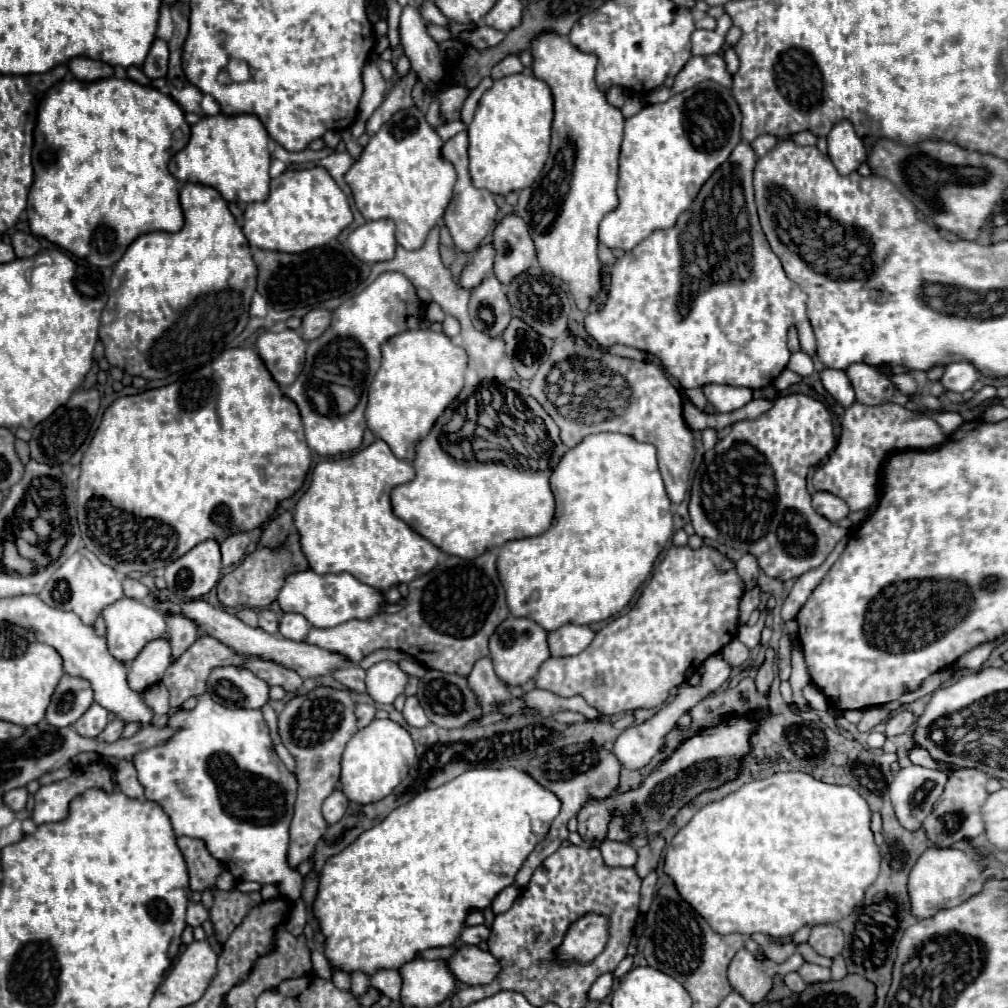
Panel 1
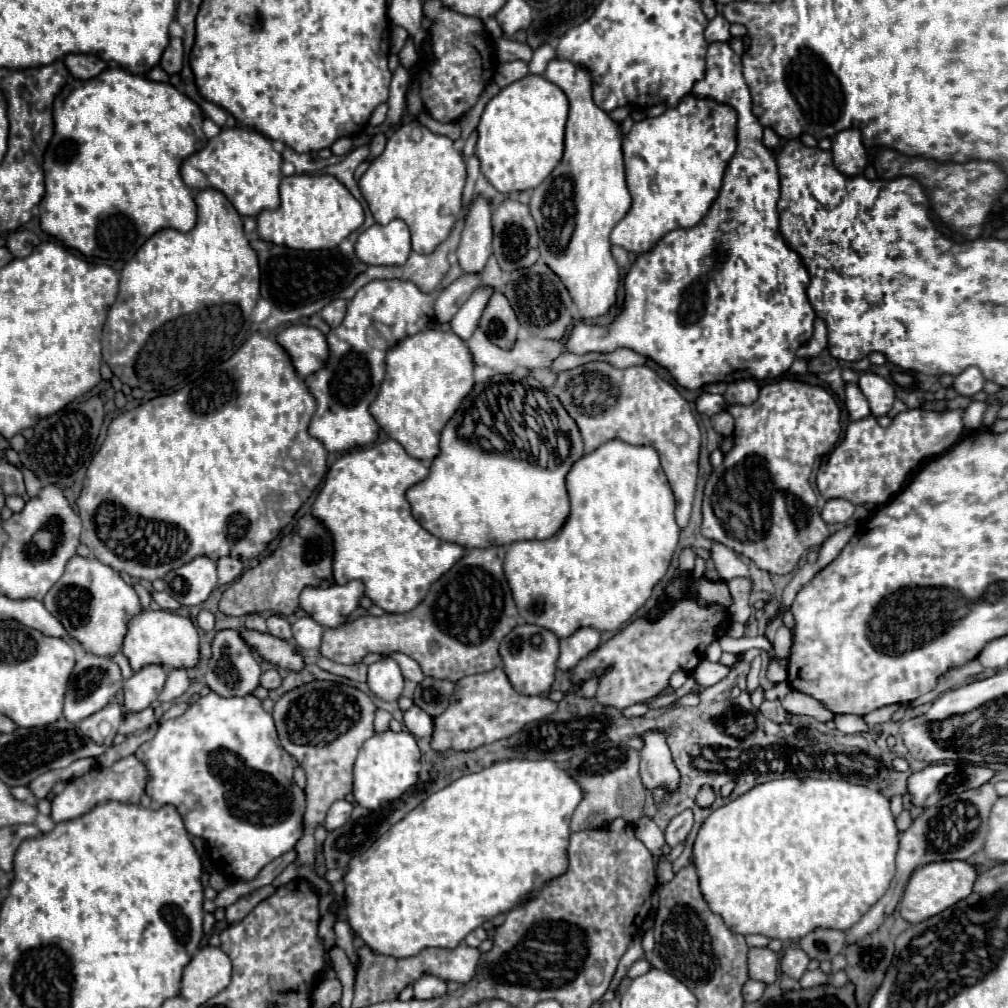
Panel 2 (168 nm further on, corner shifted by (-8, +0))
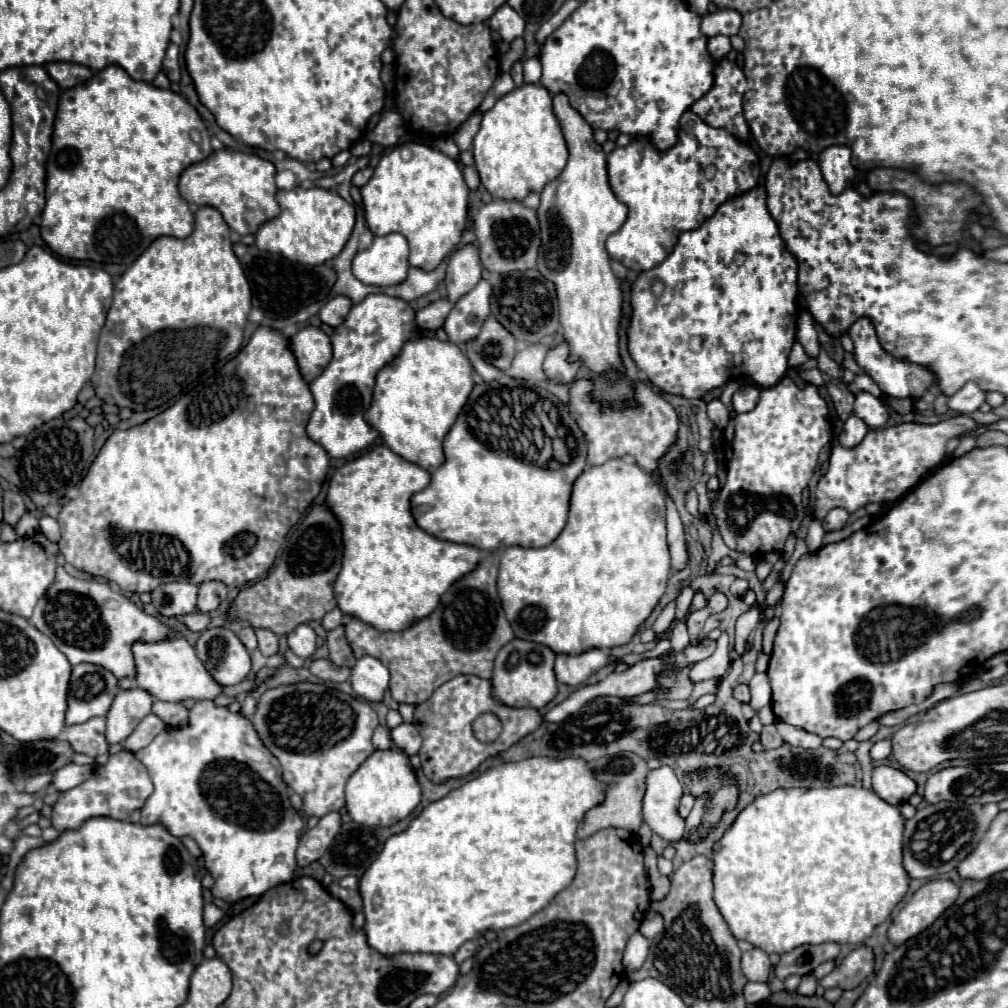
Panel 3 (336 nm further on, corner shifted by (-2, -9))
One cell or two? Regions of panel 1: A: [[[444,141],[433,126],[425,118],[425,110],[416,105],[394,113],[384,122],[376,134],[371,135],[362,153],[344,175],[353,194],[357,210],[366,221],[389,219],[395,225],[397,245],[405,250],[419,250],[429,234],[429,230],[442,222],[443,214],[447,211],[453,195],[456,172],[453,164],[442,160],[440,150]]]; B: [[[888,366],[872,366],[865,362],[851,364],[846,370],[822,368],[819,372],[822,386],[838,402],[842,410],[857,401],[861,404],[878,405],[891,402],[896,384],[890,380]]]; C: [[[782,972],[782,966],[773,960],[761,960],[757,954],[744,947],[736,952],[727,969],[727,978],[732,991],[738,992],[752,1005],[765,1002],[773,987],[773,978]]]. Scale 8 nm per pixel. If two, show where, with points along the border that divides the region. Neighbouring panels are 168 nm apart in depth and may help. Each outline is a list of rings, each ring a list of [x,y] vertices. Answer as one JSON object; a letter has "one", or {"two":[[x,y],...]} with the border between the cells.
{"A":"one","B":{"two":[[845,370],[850,385],[856,400]]},"C":"one"}

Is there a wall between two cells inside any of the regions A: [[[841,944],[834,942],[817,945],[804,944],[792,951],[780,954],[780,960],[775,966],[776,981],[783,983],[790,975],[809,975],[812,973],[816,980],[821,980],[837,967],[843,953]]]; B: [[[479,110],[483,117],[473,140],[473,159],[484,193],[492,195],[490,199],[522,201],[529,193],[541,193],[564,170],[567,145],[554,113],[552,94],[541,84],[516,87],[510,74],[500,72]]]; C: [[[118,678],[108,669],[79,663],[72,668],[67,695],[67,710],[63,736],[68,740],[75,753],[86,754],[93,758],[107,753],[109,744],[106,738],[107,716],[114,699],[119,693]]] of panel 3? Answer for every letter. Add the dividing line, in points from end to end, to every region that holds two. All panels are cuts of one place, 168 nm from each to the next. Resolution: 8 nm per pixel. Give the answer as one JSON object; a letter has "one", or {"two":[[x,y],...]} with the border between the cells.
{"A":{"two":[[838,959],[835,957],[821,962],[811,972]]},"B":{"two":[[515,86],[499,99],[482,113]]},"C":{"two":[[104,717],[93,716],[84,722],[70,724],[66,727]]}}

